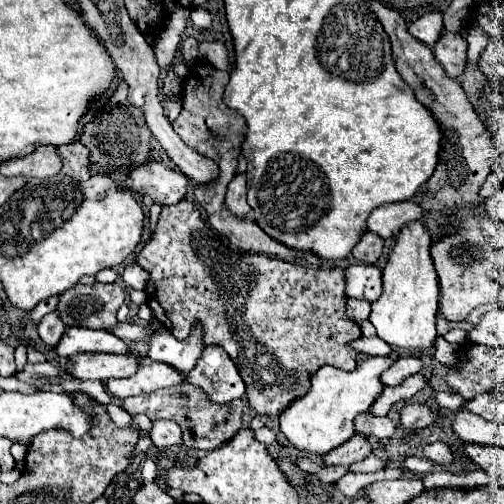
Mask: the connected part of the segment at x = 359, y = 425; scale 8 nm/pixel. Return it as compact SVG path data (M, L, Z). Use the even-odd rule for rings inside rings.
M362 413L362 417L358 417L358 421L354 421L354 427L358 433L376 435L380 439L392 437L392 433L396 431L396 423L390 417L372 417L368 413Z

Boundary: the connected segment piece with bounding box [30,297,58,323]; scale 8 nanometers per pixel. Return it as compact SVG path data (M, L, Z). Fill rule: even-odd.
M48 297L48 299L40 301L40 303L30 311L30 321L32 321L32 323L38 323L44 315L52 313L52 311L56 309L56 305L58 305L58 297Z

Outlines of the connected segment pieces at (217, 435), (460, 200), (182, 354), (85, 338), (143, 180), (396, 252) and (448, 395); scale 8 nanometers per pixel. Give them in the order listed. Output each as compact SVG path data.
M174 385L168 389L158 389L154 393L142 393L136 397L128 397L122 401L122 407L130 413L130 415L148 415L152 421L154 419L168 419L168 421L176 421L182 427L182 437L184 443L196 449L204 449L204 451L212 451L220 445L224 445L226 441L230 441L236 431L240 429L242 423L242 409L244 409L244 401L230 401L230 405L216 405L212 403L202 389L194 387L194 385Z
M370 1L370 9L378 17L378 21L384 25L384 31L388 33L392 41L392 55L396 61L396 69L406 85L412 87L416 99L432 113L436 123L442 131L442 147L438 153L438 165L434 175L428 179L426 193L420 199L420 205L426 211L438 211L442 207L460 209L464 205L482 203L478 191L482 183L486 181L488 173L492 171L492 165L496 163L498 149L492 141L490 131L484 127L480 117L474 113L474 107L466 99L460 83L446 75L446 71L436 61L432 49L410 35L408 23L402 19L402 15L394 9L384 7L378 1Z
M196 327L186 341L178 341L168 329L162 329L162 333L156 333L156 337L150 339L148 357L152 361L162 361L186 375L194 369L202 349L204 345L202 345L200 327Z
M74 327L64 333L60 343L56 345L56 353L60 357L70 357L76 353L130 353L130 345L106 331L96 331L96 329L82 329Z
M146 163L130 169L120 187L150 197L158 205L174 205L184 199L188 179L178 169L170 169L162 163Z
M422 219L410 221L408 225L404 225L396 237L396 245L386 261L384 273L382 273L382 281L384 281L384 291L380 295L378 301L372 303L372 313L370 313L370 323L376 327L376 333L382 341L386 341L388 345L400 347L400 349L426 349L434 345L436 339L436 327L434 327L434 317L438 311L438 279L436 279L436 271L430 259L430 233L428 227Z
M438 391L436 401L440 407L446 407L450 411L458 411L458 409L462 409L462 401L466 401L466 399L462 399L460 395L456 395L452 391Z

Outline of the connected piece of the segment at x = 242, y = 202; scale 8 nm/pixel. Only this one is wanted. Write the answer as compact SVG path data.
M234 175L234 179L228 183L226 207L232 215L248 217L250 205L246 203L246 177L244 175Z

